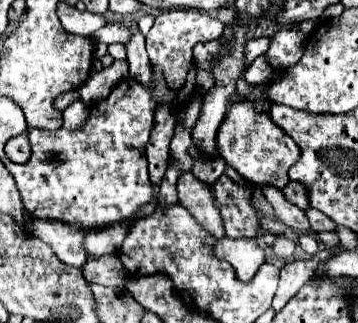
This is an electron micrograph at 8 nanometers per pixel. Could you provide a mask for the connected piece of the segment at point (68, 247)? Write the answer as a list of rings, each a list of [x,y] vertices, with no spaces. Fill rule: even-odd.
[[[28,219],[26,227],[34,237],[48,243],[62,263],[72,267],[80,267],[86,263],[88,255],[82,247],[82,241],[86,235],[84,229],[80,227],[76,229],[58,221],[44,221],[44,219],[38,219],[38,221]]]

